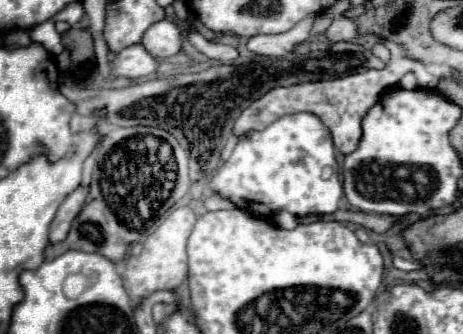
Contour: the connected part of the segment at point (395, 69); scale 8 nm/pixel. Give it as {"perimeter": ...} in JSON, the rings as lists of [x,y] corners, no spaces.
{"perimeter":[[[387,45],[391,49],[391,61],[385,69],[381,71],[365,71],[365,73],[357,73],[357,75],[347,75],[341,79],[331,79],[331,81],[315,81],[315,83],[301,83],[301,85],[293,85],[293,87],[275,87],[269,93],[265,93],[261,99],[257,99],[251,107],[247,107],[241,117],[235,121],[233,133],[237,137],[243,137],[251,131],[263,131],[267,125],[271,125],[275,119],[283,117],[283,115],[291,115],[291,113],[299,113],[299,111],[309,111],[315,113],[331,131],[333,135],[333,143],[335,149],[339,149],[341,153],[353,153],[359,147],[361,141],[361,119],[367,115],[367,109],[371,109],[371,105],[375,105],[375,101],[379,99],[379,95],[383,93],[385,87],[397,83],[405,73],[413,73],[417,75],[417,81],[421,87],[429,87],[433,85],[433,73],[425,73],[423,65],[411,59],[401,57],[399,47],[395,45]]]}

